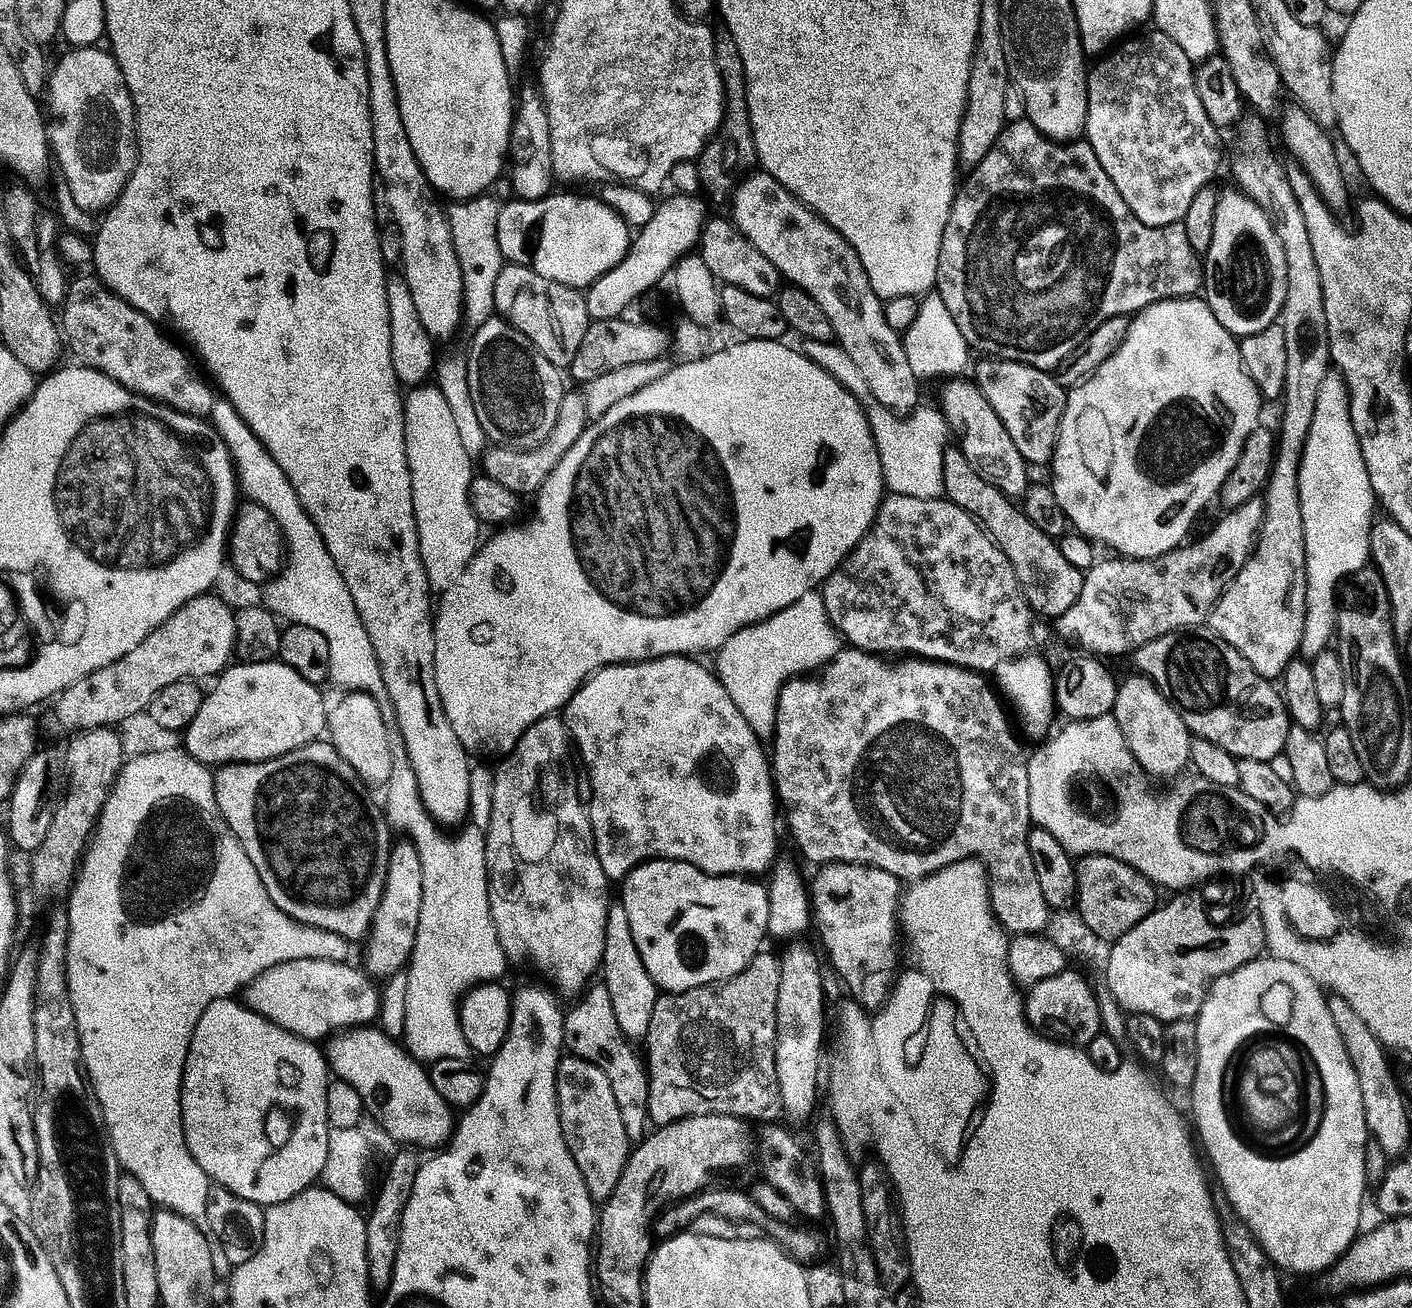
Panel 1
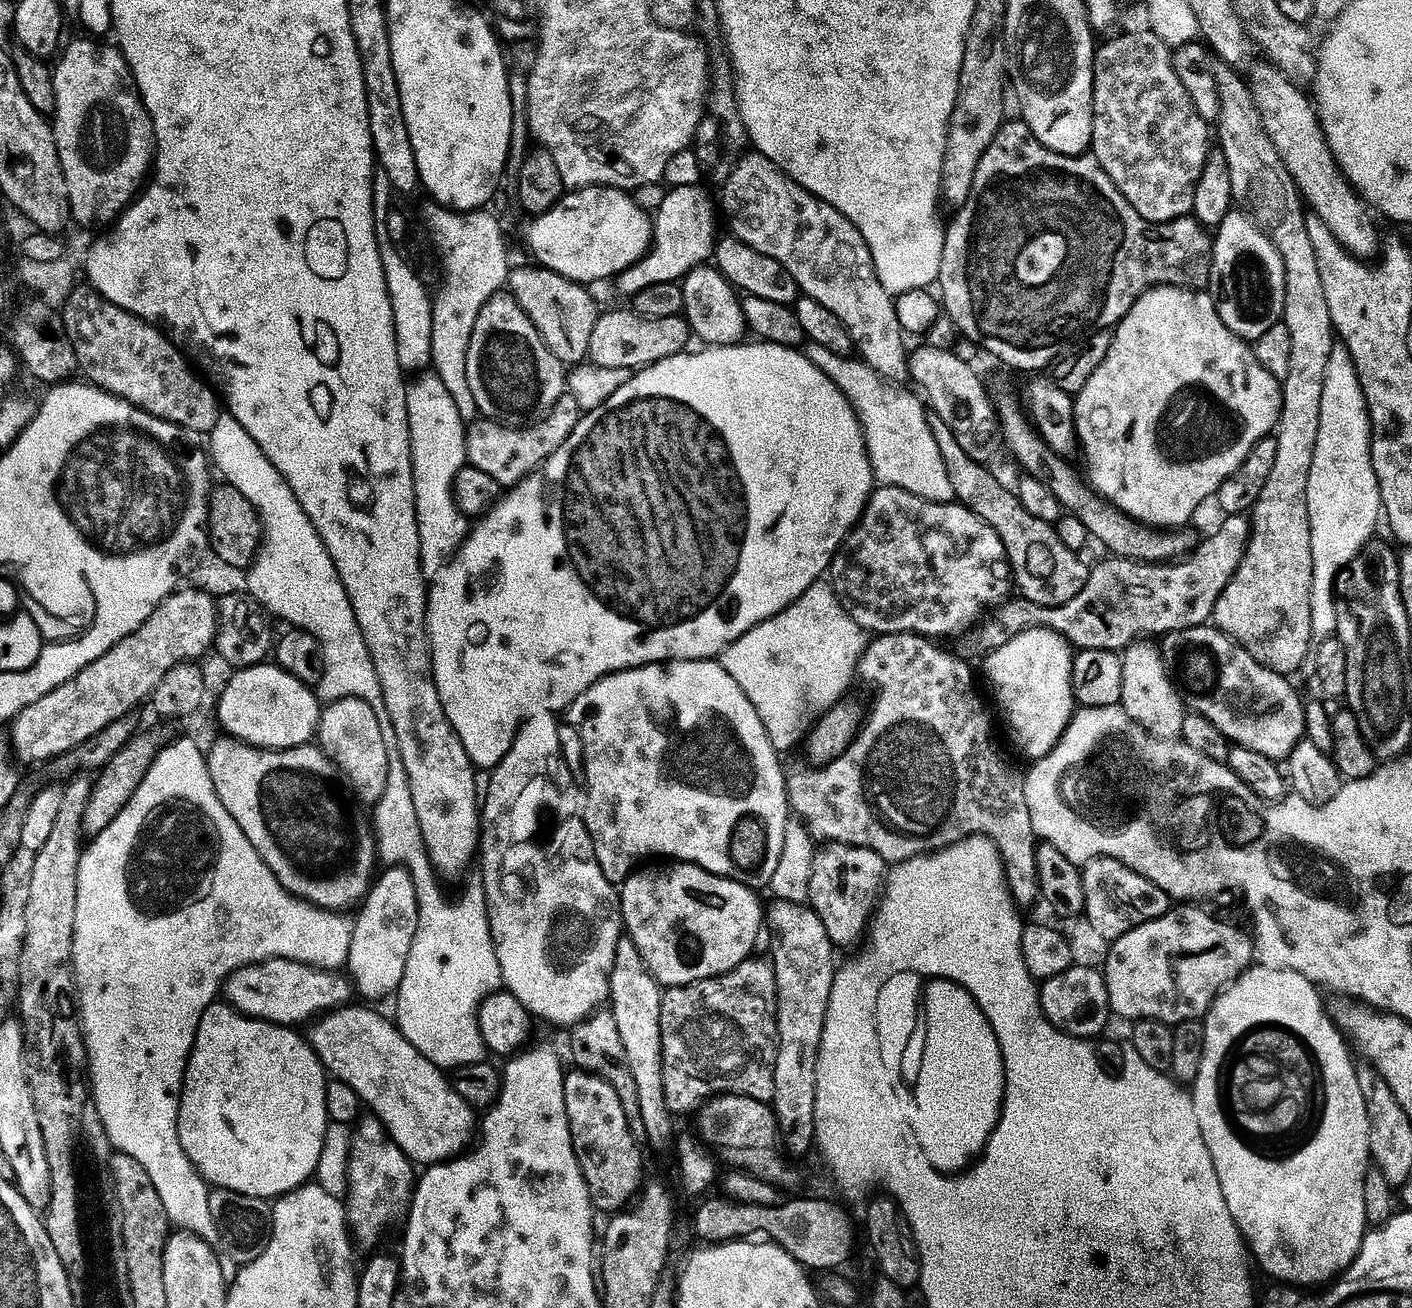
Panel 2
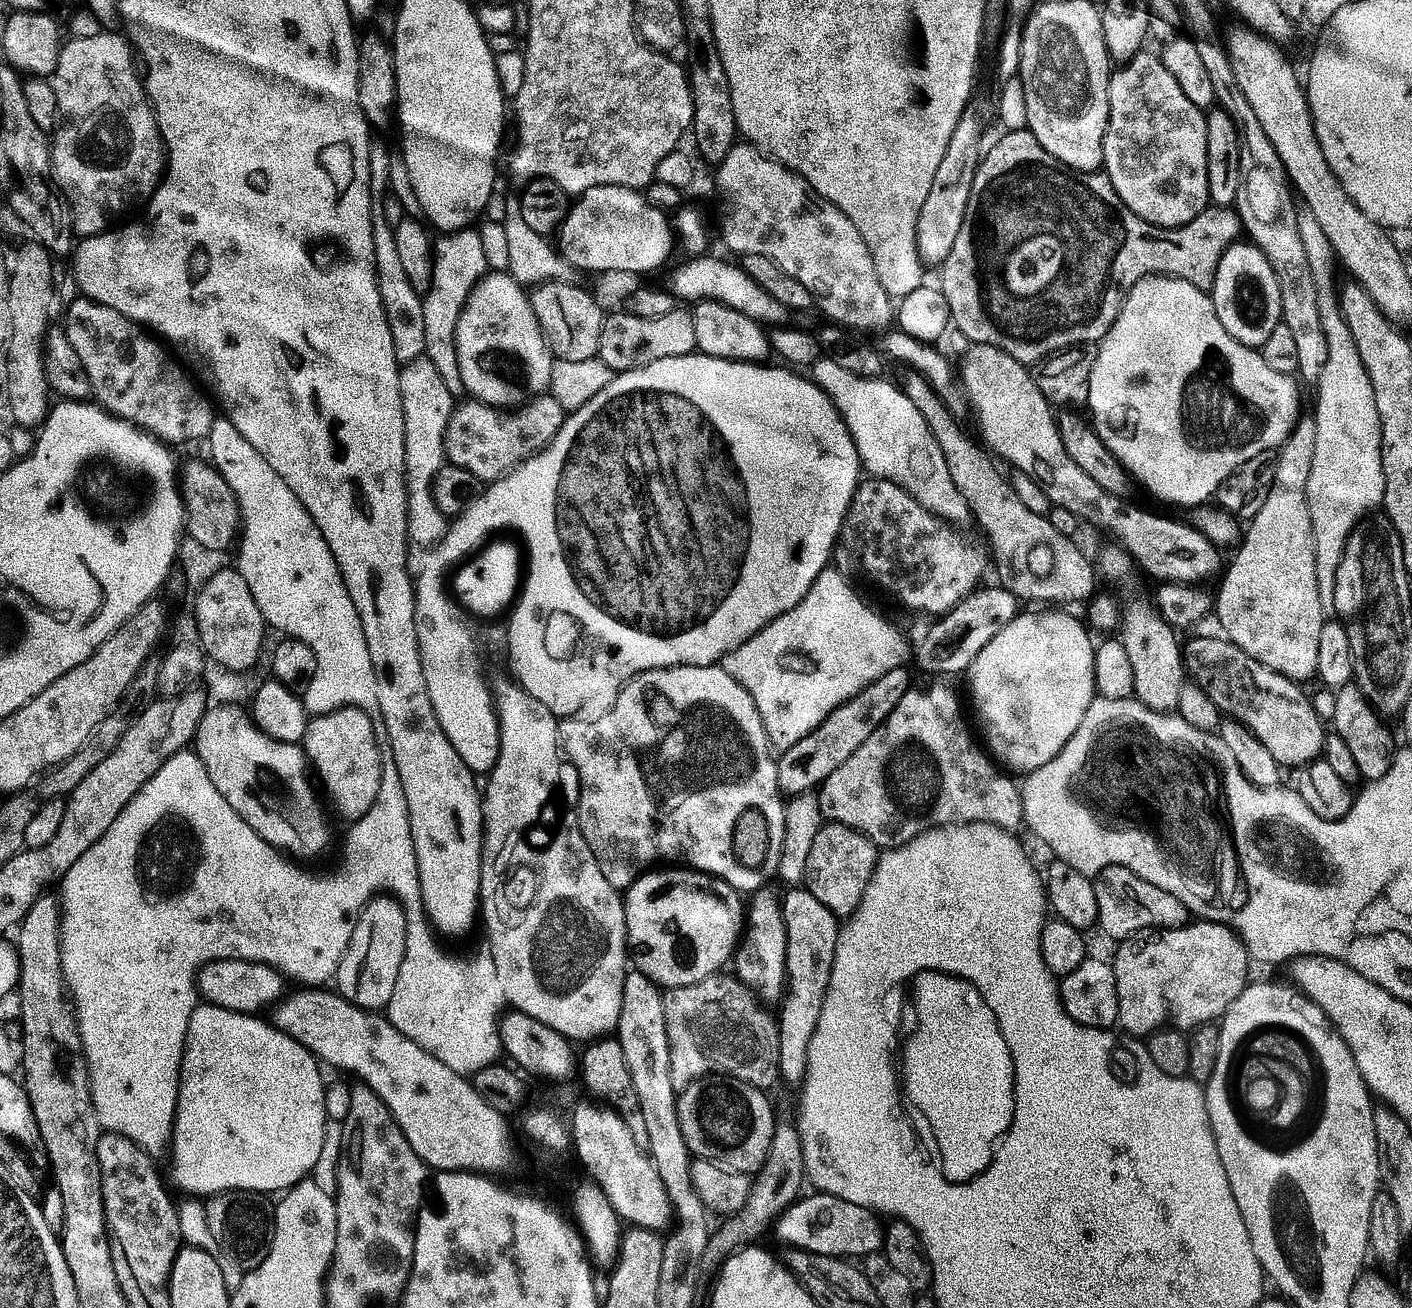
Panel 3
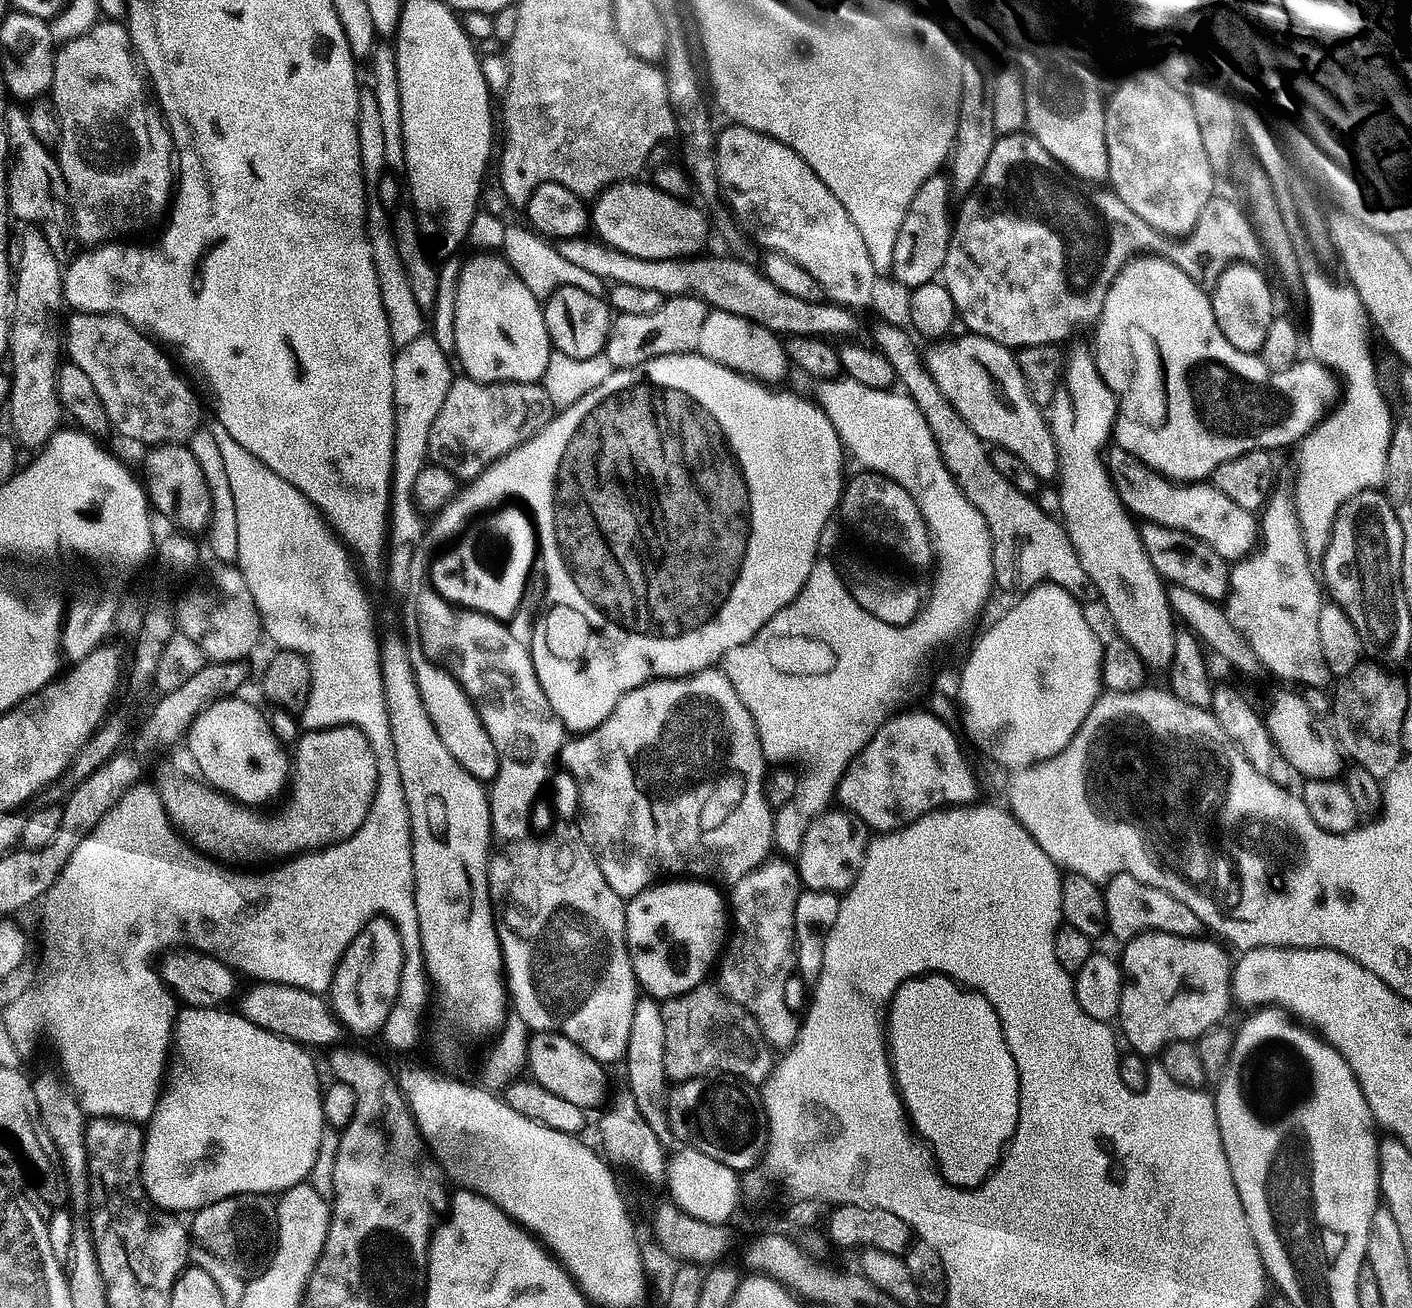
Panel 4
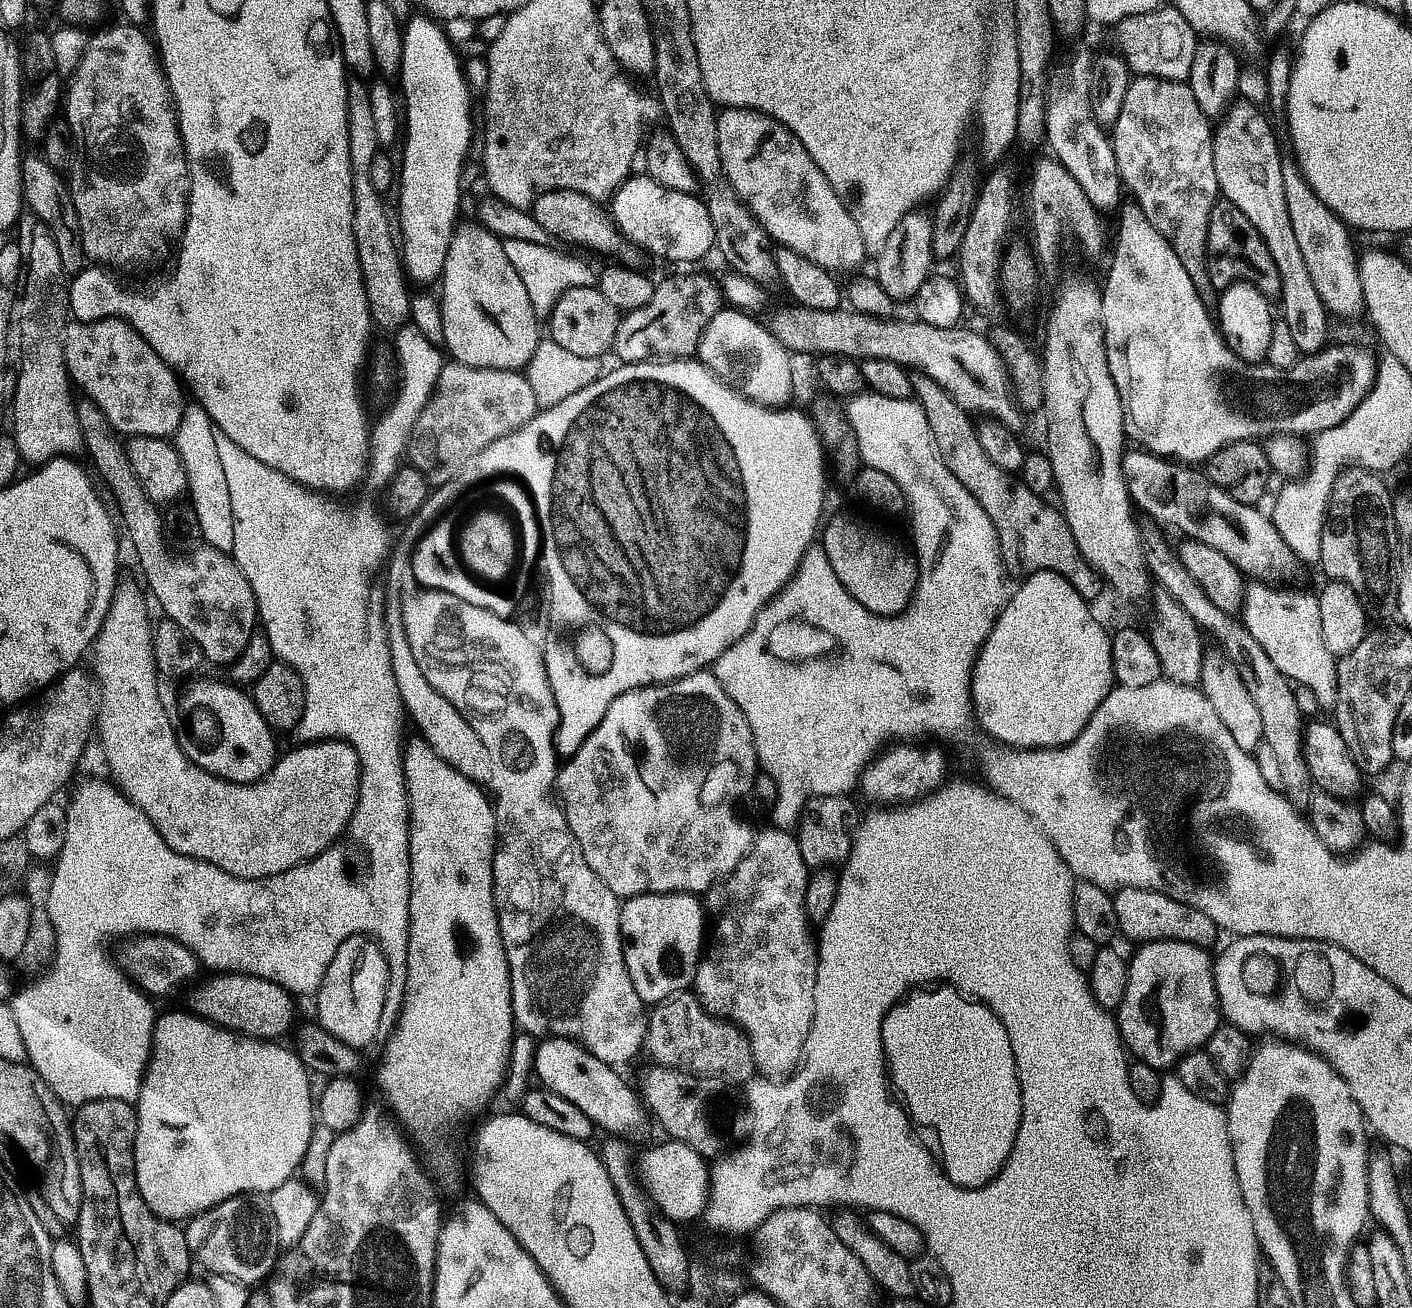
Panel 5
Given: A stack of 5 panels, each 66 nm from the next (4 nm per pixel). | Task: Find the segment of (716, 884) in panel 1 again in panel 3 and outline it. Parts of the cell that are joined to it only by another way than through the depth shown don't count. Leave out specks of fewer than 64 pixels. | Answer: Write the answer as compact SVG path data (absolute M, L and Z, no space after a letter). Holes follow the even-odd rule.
M695 870L660 871L646 872L627 889L624 913L630 952L635 967L661 989L694 986L733 963L745 934L746 904L722 879Z

